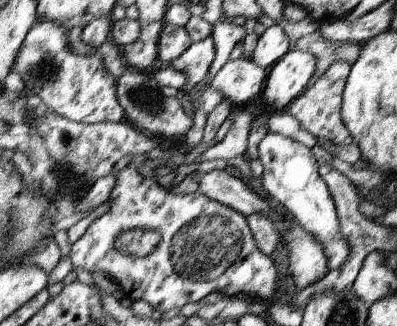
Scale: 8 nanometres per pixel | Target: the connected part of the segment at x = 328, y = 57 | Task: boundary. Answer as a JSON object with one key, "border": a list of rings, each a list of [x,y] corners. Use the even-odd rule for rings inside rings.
{"border":[[[317,30],[315,33],[301,37],[297,41],[296,50],[312,52],[316,56],[315,78],[319,78],[336,60],[346,60],[353,65],[358,59],[365,44],[329,43]]]}

